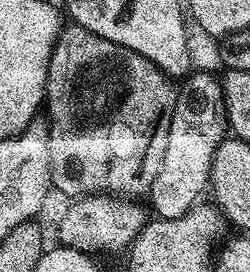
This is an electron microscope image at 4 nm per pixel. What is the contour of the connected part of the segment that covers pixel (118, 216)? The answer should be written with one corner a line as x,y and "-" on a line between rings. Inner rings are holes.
104,193
76,198
70,204
73,206
62,215
61,222
57,225
57,237
61,240
58,242
66,249
80,249
90,255
128,250
141,228
147,224
146,206
136,205
133,201
136,200
118,199

